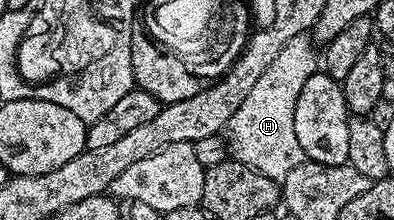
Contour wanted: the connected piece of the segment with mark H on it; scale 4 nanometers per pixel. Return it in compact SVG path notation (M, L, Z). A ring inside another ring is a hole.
M308 35L294 37L278 53L266 72L262 73L254 88L250 89L249 96L242 101L226 128L231 156L277 181L284 180L298 165L306 161L302 145L295 136L294 108L306 81L317 72L318 53L314 49L315 44Z

